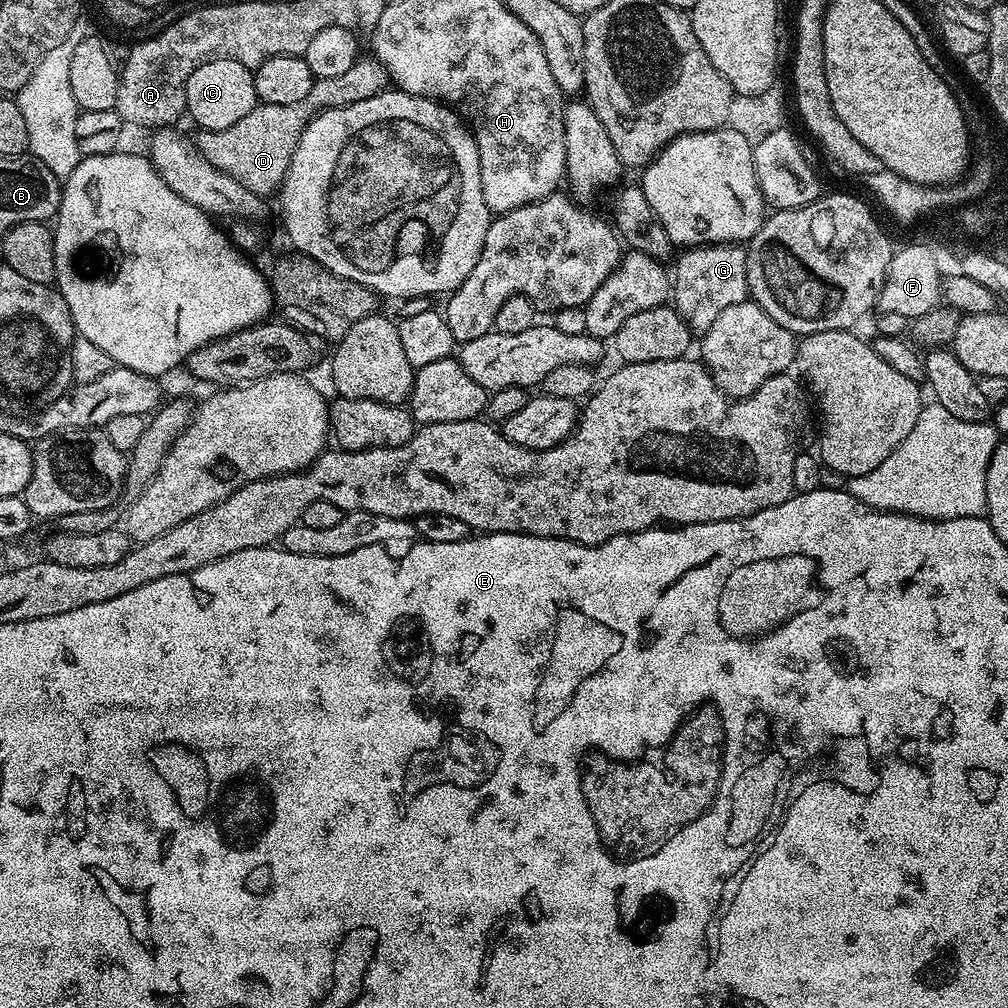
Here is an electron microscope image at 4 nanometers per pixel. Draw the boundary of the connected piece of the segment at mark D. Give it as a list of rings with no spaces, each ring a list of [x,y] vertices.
[[[361,55],[356,64],[346,70],[346,74],[338,74],[338,78],[316,80],[310,94],[306,94],[302,102],[294,102],[290,106],[257,103],[250,114],[234,122],[234,126],[226,126],[226,130],[217,132],[201,131],[194,143],[199,152],[218,170],[242,182],[246,190],[268,198],[271,192],[272,195],[279,193],[280,185],[286,178],[286,170],[290,170],[298,138],[302,138],[302,130],[306,130],[311,120],[328,108],[366,102],[366,98],[374,98],[379,92],[385,91],[389,84],[390,77],[384,63],[376,59],[375,55]]]

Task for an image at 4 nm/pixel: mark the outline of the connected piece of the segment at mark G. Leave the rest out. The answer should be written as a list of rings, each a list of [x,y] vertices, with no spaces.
[[[705,244],[698,248],[685,248],[679,256],[670,284],[670,300],[676,313],[688,323],[693,333],[708,332],[710,326],[714,326],[714,318],[718,318],[726,306],[738,306],[738,302],[749,299],[746,282],[748,253],[741,245]]]

